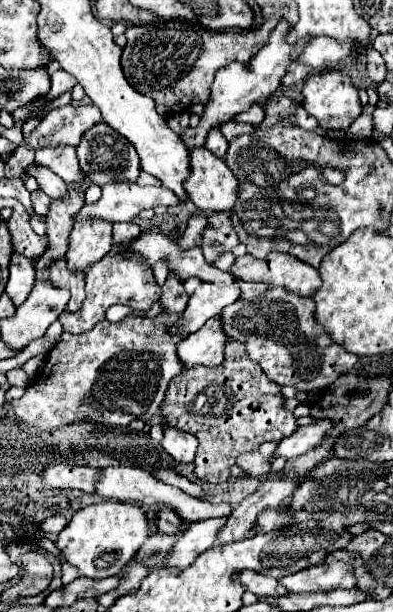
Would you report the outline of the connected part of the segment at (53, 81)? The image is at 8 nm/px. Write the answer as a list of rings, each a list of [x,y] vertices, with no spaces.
[[[62,69],[54,71],[54,73],[50,75],[50,93],[46,93],[44,101],[60,97],[62,93],[70,91],[74,85],[76,85],[76,79],[72,79],[72,75],[68,75],[68,73],[66,73],[66,71],[62,71]]]

